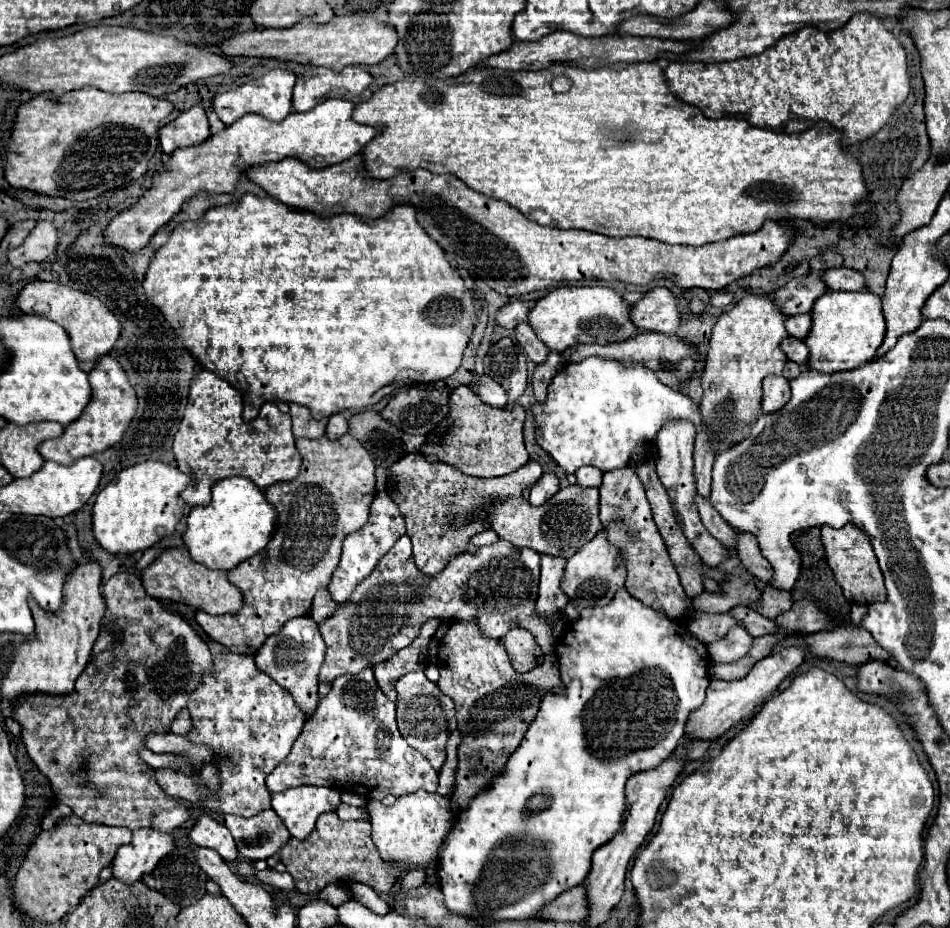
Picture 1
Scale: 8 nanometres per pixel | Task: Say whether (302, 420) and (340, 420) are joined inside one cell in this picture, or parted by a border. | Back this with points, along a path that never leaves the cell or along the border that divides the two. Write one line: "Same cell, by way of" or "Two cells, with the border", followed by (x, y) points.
Two cells, with the border (325, 436), (328, 419)

